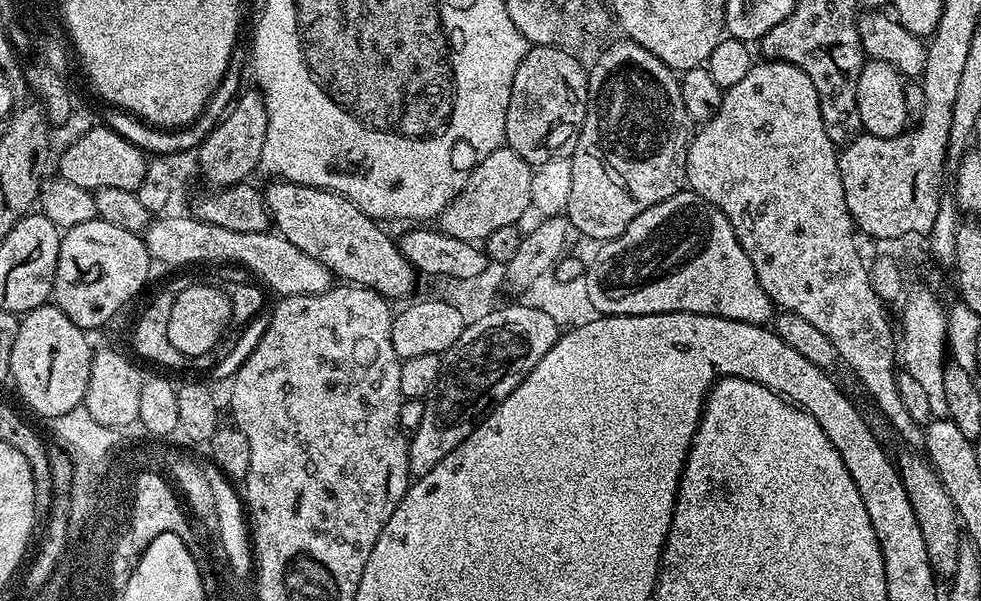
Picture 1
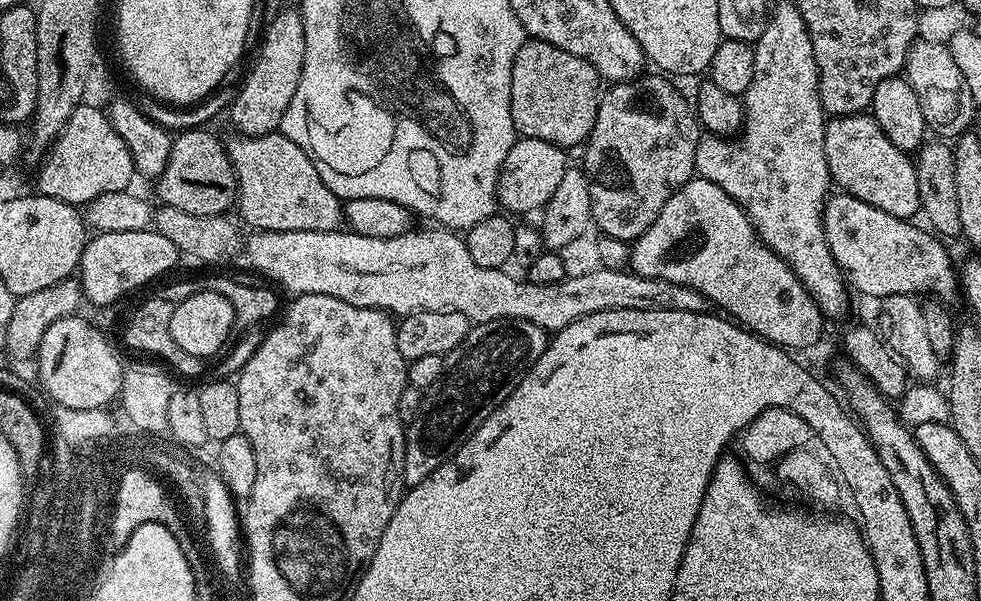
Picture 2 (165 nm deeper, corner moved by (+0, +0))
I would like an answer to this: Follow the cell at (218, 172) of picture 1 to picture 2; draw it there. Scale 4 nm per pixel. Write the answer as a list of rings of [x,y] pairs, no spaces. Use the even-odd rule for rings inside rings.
[[[295,7],[280,12],[268,24],[264,32],[264,41],[260,44],[260,53],[240,88],[240,93],[234,96],[230,104],[232,112],[232,124],[235,131],[242,136],[265,136],[277,131],[290,106],[290,98],[294,98],[294,90],[298,90],[298,82],[302,78],[302,66],[304,65],[304,23],[300,21],[300,13]]]

